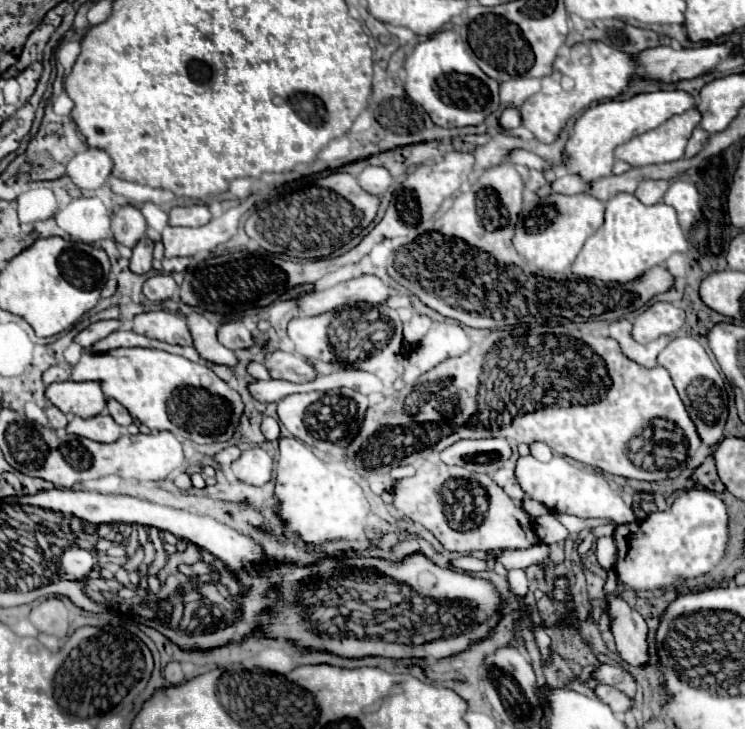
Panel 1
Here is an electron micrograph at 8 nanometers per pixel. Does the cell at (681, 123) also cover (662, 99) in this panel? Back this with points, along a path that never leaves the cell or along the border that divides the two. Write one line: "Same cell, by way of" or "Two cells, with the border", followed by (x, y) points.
Two cells, with the border (651, 130), (663, 124), (663, 122), (671, 118), (671, 116), (674, 116), (675, 114), (683, 114), (683, 112), (686, 112), (687, 110), (696, 107)

